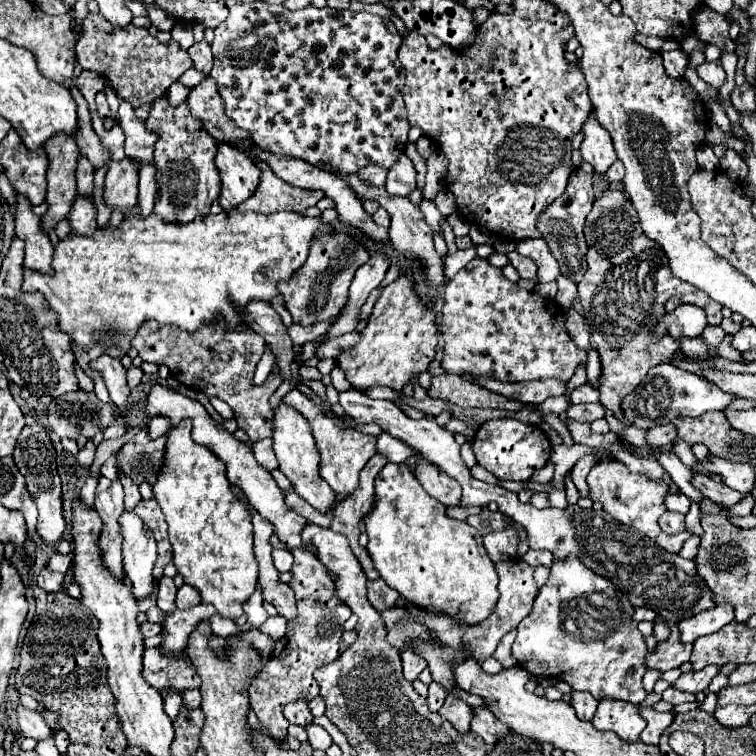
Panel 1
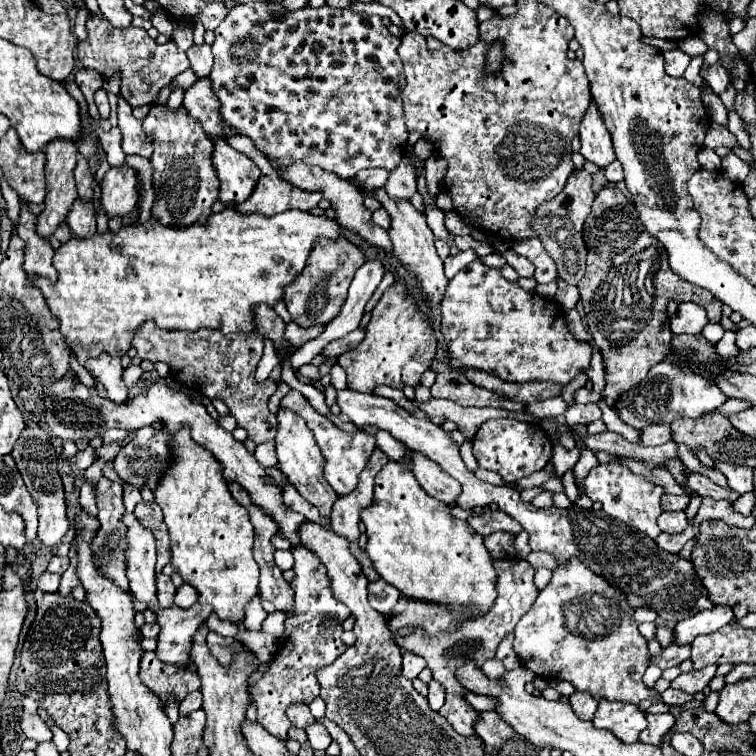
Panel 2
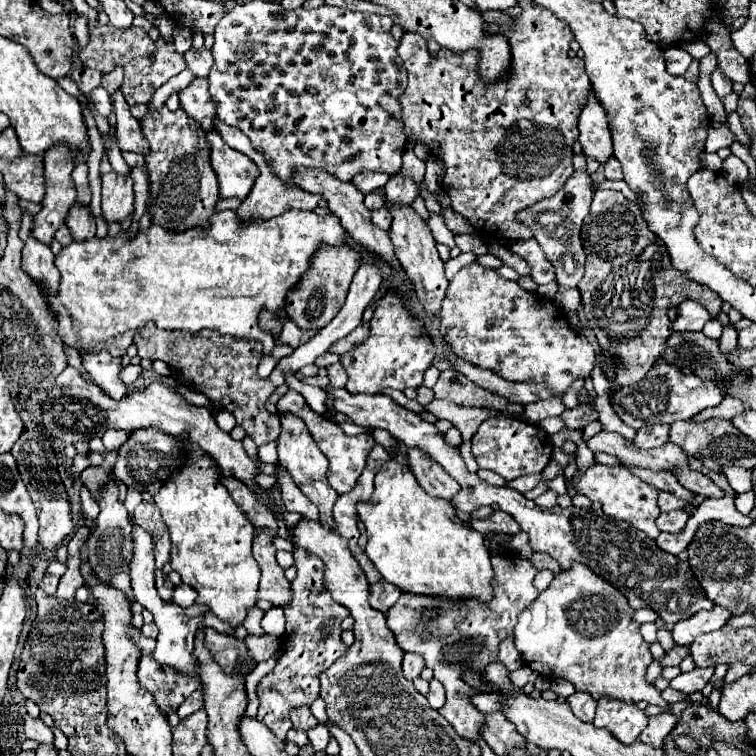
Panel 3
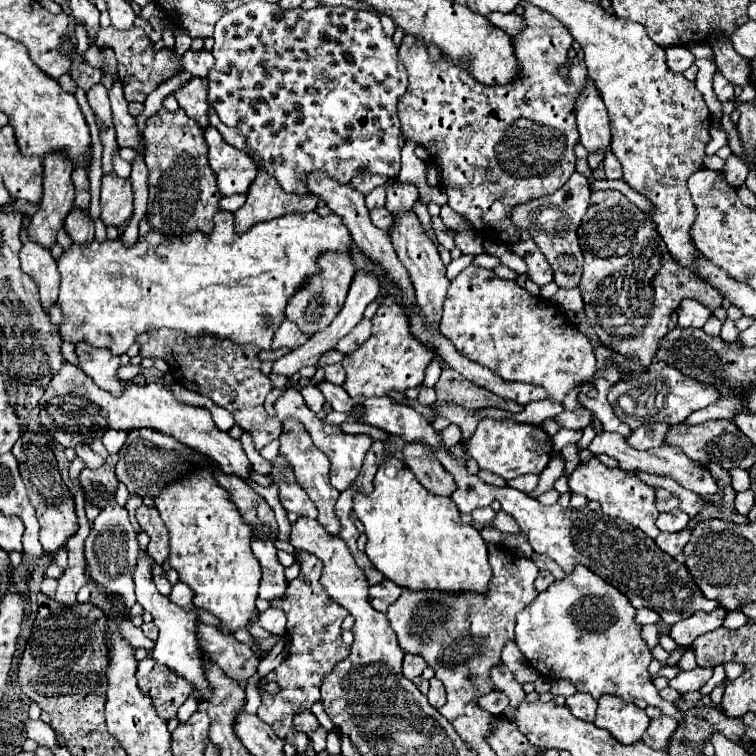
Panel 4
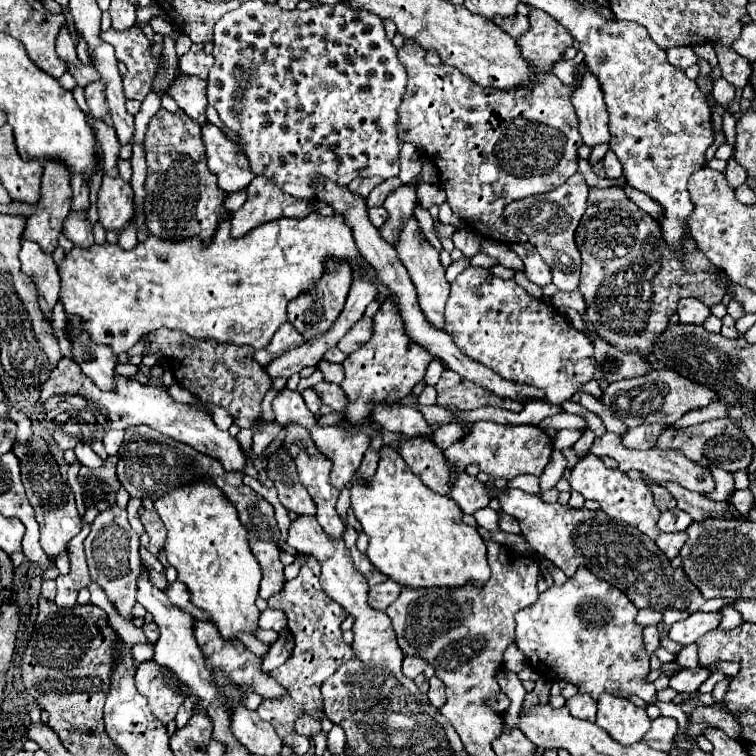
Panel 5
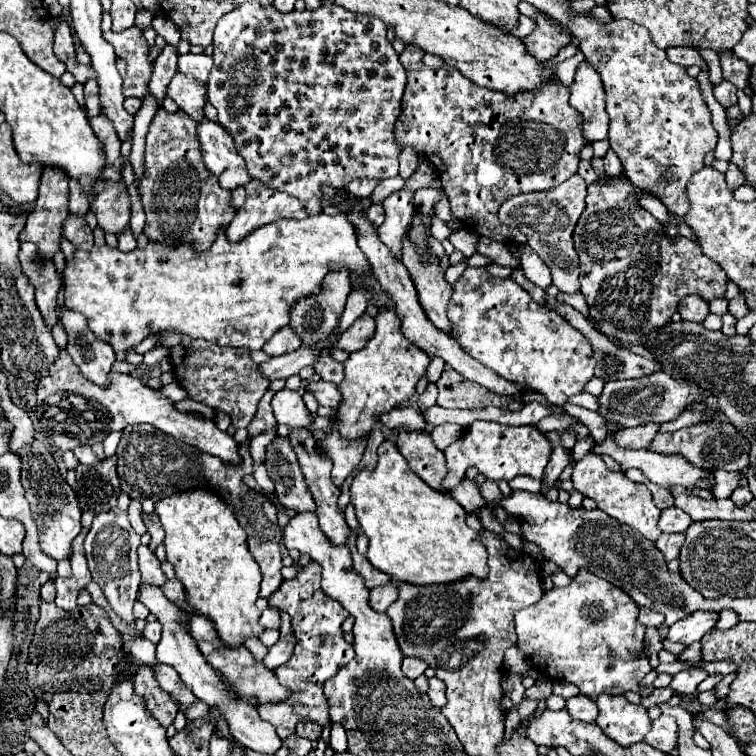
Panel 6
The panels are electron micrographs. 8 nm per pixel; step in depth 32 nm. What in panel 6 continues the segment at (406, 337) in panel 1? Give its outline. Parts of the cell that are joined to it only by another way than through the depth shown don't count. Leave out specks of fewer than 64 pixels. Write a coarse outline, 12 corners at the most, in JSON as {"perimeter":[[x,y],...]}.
{"perimeter":[[392,306],[344,362],[334,414],[348,440],[414,394],[432,360]]}

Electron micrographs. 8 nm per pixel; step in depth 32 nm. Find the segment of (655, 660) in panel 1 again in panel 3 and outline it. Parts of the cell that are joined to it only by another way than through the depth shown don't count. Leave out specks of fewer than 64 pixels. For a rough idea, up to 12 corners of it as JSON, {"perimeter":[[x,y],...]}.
{"perimeter":[[672,646],[660,666],[678,666],[690,654],[690,646]]}

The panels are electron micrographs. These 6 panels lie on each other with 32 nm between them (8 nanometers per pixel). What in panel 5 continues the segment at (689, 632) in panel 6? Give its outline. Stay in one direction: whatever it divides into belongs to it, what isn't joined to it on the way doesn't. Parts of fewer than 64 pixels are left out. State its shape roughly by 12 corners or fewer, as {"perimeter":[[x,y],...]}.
{"perimeter":[[722,610],[694,612],[672,624],[668,636],[678,644],[694,644],[718,628]]}

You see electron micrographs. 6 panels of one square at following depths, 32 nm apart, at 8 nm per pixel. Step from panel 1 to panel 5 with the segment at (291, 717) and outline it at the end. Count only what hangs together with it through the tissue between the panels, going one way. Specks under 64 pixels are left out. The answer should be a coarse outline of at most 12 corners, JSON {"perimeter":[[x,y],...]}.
{"perimeter":[[302,714],[296,718],[296,732],[312,736],[320,732],[320,720]]}

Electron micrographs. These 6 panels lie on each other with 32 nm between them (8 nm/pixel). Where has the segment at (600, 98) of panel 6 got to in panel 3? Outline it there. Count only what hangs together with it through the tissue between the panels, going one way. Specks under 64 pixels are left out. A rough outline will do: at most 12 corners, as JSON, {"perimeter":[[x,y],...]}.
{"perimeter":[[596,96],[580,114],[578,140],[586,158],[614,156],[608,120]]}

